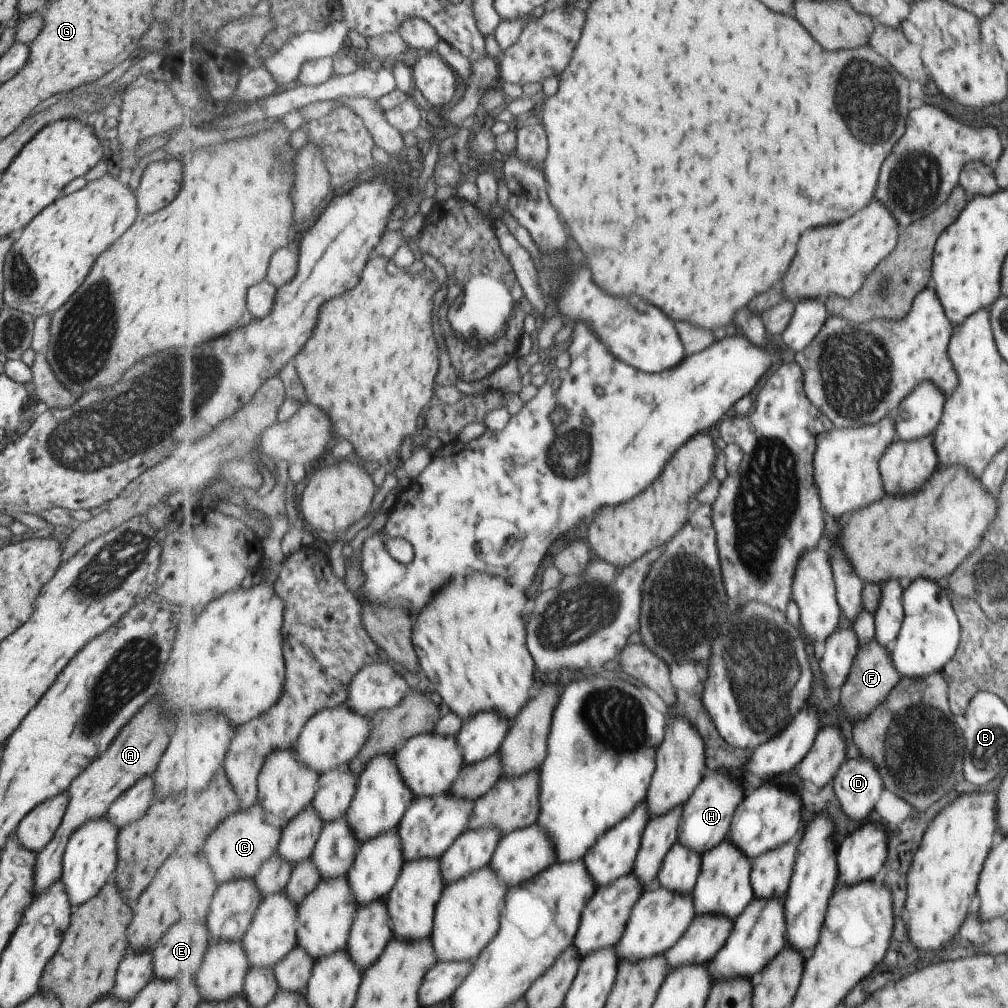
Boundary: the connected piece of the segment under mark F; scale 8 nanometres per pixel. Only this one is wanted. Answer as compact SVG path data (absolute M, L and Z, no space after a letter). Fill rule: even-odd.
M874 638L868 643L858 645L847 682L837 693L837 698L846 712L849 721L864 719L871 709L874 709L882 700L886 699L890 690L899 682L899 672L892 664L889 648L880 645Z

